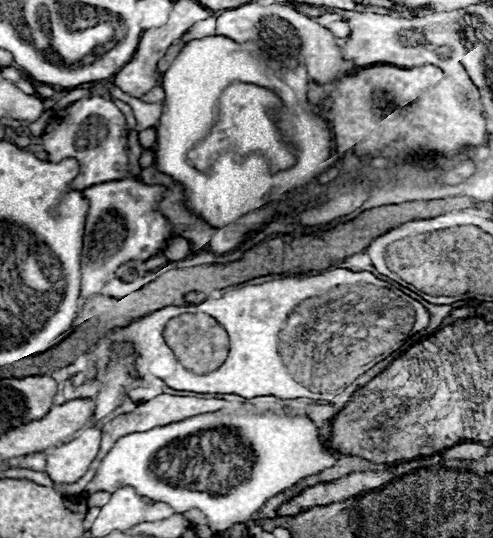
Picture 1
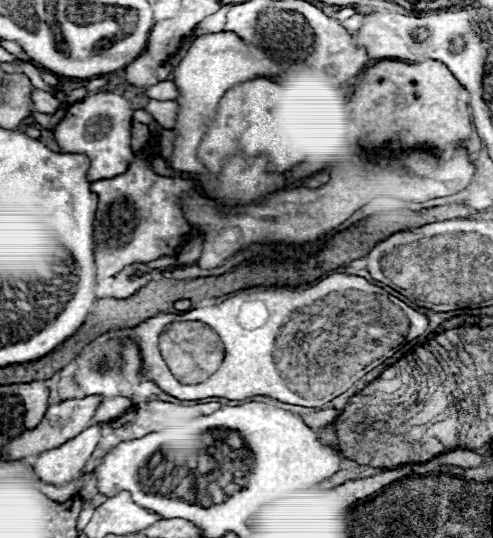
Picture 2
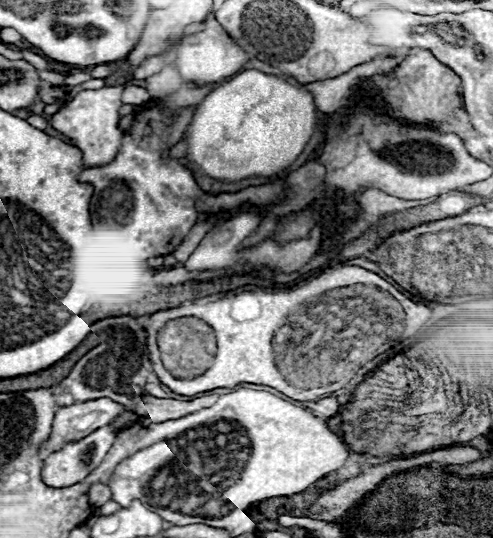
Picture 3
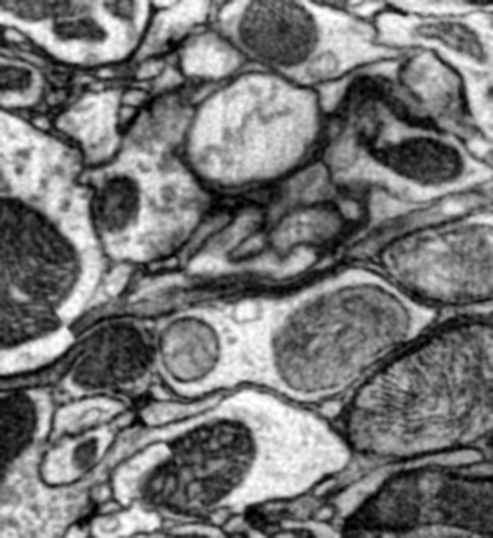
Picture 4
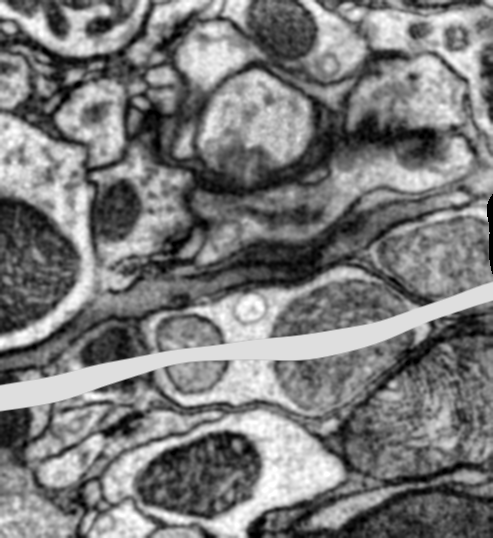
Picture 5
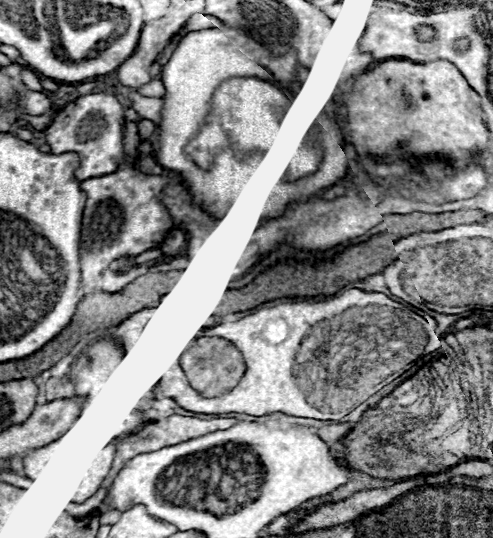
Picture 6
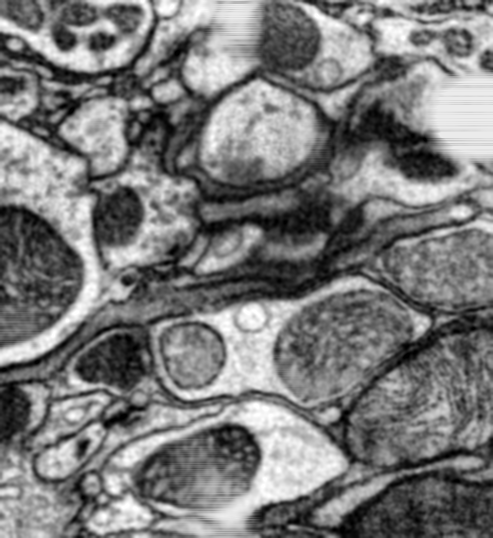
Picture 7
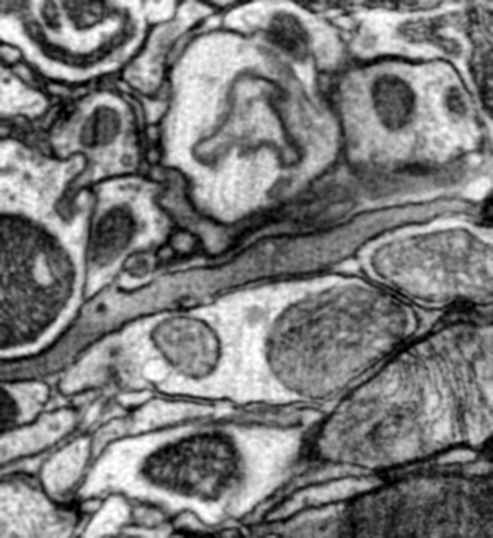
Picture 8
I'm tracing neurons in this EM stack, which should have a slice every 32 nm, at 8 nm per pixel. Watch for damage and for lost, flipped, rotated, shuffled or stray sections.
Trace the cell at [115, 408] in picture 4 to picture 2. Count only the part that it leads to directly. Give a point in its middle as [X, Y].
[64, 421]

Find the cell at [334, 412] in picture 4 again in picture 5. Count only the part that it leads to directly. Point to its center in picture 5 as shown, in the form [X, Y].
[322, 430]

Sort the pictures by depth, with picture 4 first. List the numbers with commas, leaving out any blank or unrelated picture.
4, 3, 7, 5, 2, 6, 1, 8

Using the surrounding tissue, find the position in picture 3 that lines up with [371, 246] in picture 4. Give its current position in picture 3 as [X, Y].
[369, 245]

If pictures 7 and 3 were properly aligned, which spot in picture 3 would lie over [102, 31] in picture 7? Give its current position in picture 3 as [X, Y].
[96, 23]

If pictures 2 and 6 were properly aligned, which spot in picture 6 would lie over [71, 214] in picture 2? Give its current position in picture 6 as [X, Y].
[60, 211]

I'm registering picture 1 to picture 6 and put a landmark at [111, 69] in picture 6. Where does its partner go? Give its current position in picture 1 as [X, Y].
[109, 74]

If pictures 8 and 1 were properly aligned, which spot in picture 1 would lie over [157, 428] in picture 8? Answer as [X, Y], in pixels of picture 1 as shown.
[165, 423]

